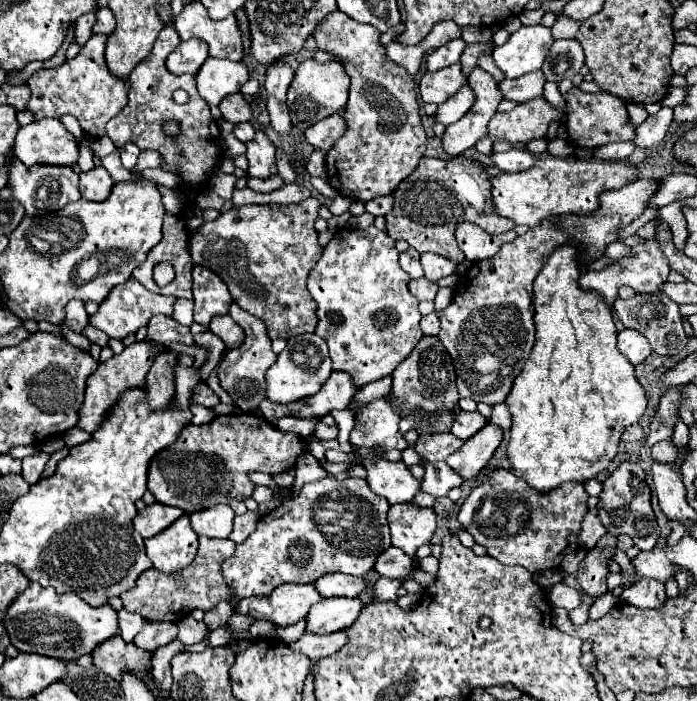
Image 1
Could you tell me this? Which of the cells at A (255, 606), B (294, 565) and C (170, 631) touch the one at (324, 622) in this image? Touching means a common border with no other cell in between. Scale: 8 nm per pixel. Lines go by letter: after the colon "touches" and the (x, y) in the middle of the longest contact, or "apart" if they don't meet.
A: touches (311, 607)
B: apart
C: apart

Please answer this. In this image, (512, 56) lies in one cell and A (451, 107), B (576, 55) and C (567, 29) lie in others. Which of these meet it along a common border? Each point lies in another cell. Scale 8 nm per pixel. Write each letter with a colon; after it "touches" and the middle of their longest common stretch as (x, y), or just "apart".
A: apart
B: touches (546, 54)
C: touches (551, 34)

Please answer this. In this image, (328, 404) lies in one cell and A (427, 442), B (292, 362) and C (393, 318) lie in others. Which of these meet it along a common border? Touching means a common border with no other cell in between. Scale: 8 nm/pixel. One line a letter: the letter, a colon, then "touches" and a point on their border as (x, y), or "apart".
A: apart
B: touches (302, 398)
C: touches (348, 375)

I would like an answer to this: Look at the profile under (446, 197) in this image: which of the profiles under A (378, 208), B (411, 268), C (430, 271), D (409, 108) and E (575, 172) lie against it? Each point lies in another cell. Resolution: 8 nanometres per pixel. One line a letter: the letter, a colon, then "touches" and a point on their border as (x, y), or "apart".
A: touches (392, 205)
B: touches (415, 249)
C: touches (440, 255)
D: touches (408, 174)
E: touches (494, 208)

